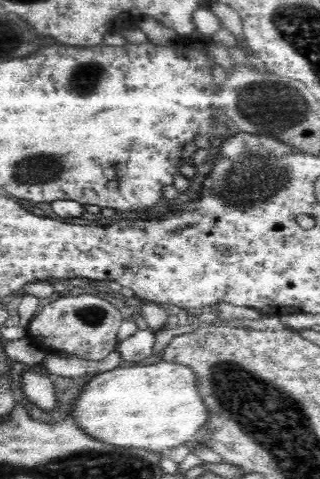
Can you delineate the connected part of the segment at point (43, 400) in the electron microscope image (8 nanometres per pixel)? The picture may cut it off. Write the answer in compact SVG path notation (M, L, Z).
M26 367L21 374L20 384L23 395L31 403L34 403L35 407L39 407L43 411L57 409L59 405L57 389L47 374L33 372L33 370L29 371Z

